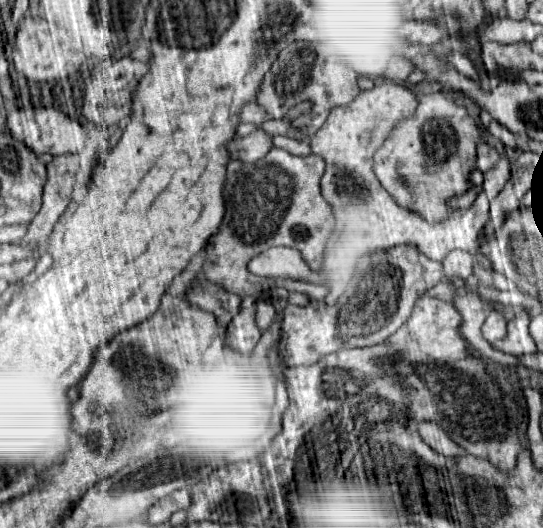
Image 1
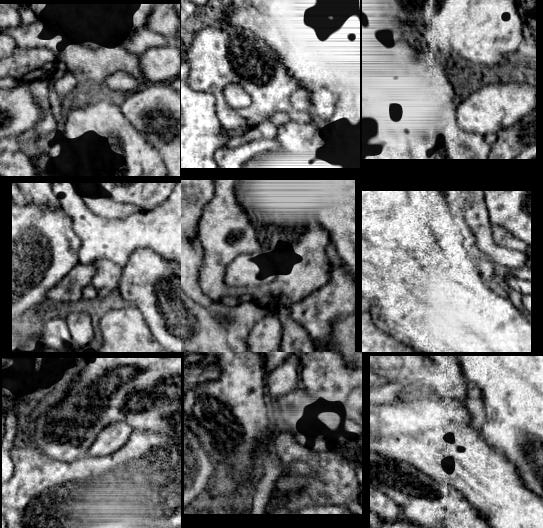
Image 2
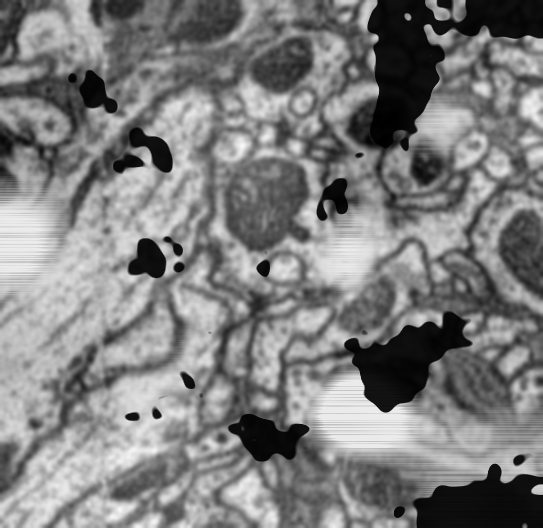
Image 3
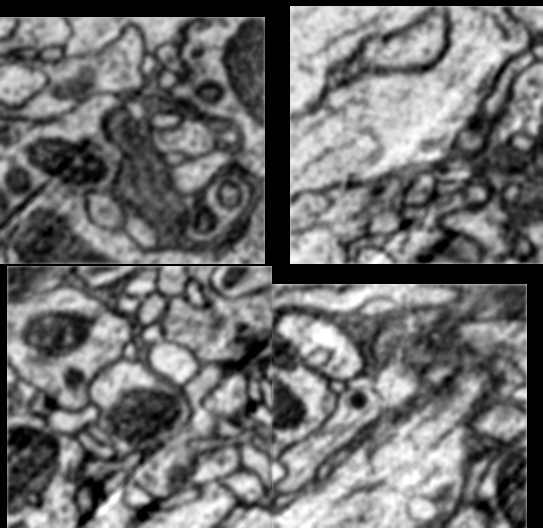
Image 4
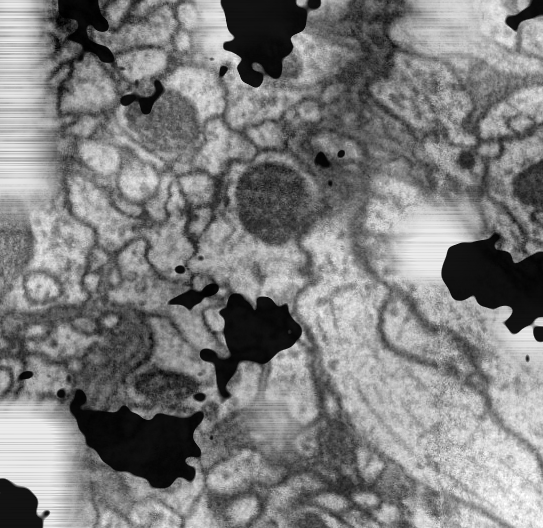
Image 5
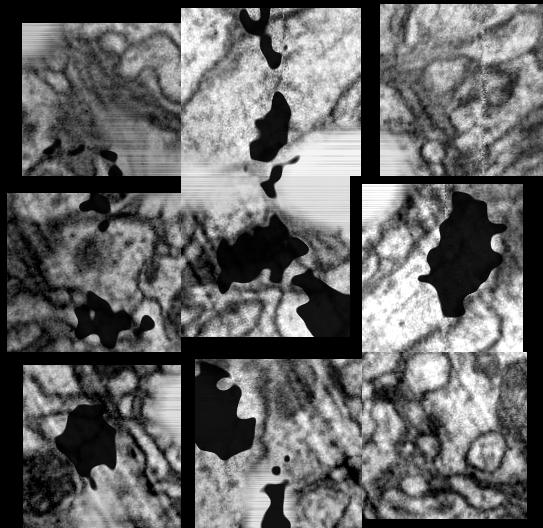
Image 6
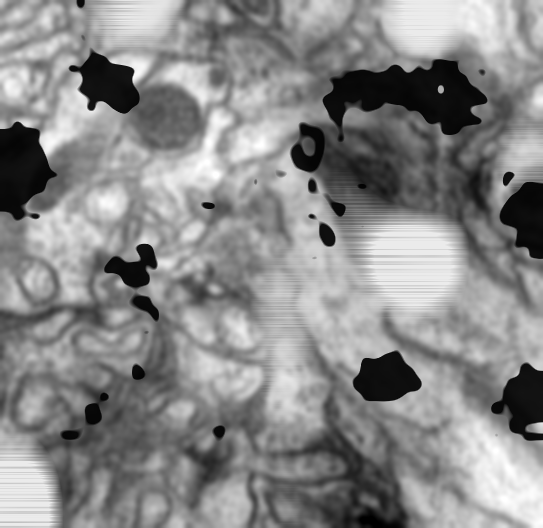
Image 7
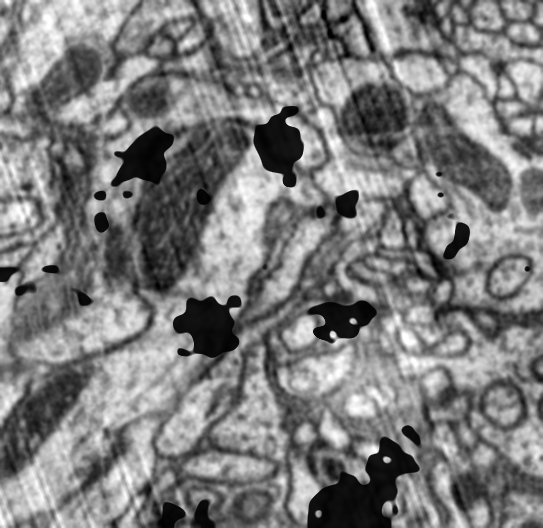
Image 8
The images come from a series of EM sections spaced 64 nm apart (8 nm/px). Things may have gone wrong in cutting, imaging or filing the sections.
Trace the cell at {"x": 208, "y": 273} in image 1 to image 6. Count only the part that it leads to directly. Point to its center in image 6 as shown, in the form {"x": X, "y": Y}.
{"x": 308, "y": 432}

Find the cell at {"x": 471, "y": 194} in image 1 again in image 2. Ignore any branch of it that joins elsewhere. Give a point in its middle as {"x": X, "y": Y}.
{"x": 100, "y": 206}

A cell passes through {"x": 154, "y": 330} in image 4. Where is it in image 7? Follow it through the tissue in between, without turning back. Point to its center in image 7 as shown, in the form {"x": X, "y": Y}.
{"x": 202, "y": 44}

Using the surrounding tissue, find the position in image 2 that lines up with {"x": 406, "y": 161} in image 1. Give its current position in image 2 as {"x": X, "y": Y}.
{"x": 135, "y": 165}

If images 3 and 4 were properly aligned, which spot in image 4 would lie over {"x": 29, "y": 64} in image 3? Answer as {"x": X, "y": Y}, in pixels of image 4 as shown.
{"x": 337, "y": 296}

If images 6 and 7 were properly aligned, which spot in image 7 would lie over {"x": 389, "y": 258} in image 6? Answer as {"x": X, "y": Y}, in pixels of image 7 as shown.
{"x": 495, "y": 250}

